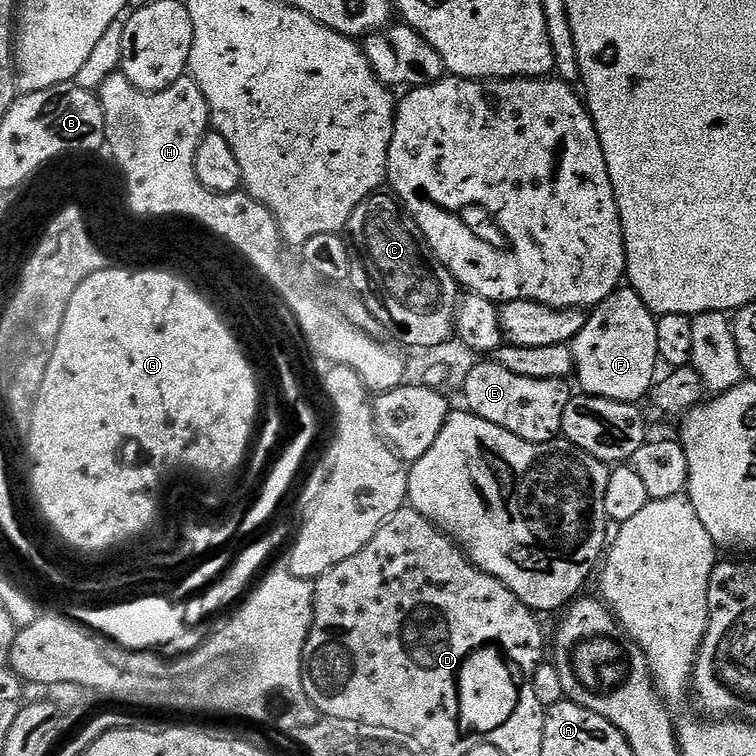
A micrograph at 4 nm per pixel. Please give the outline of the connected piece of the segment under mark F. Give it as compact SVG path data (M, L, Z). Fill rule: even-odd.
M621 286L606 297L601 304L591 309L585 319L582 330L570 341L572 357L574 358L574 380L580 383L579 391L585 396L597 396L607 400L617 400L623 404L636 404L647 397L657 379L656 364L660 360L658 354L657 317L642 302L642 298L631 286Z

